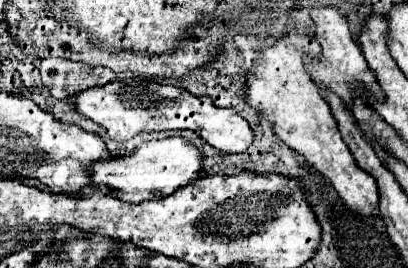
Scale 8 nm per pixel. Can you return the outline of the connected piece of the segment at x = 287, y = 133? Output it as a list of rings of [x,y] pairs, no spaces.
[[[235,34],[235,44],[239,46],[245,60],[243,70],[249,86],[247,102],[273,122],[275,134],[289,148],[299,152],[313,168],[317,168],[325,178],[333,182],[333,188],[353,212],[359,212],[363,216],[377,216],[379,188],[375,184],[375,178],[357,166],[351,150],[341,140],[329,102],[321,96],[317,84],[305,70],[303,48],[319,46],[317,40],[297,34],[281,40],[257,40],[255,36]]]

